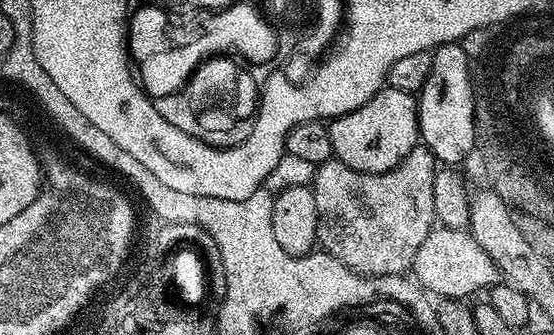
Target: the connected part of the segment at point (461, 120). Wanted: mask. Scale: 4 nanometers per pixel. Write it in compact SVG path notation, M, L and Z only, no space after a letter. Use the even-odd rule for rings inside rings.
M458 41L447 42L435 47L433 68L429 71L429 80L419 90L419 136L422 145L429 147L431 154L439 164L457 164L466 159L471 146L471 123L474 118L475 87L473 71L467 54Z

